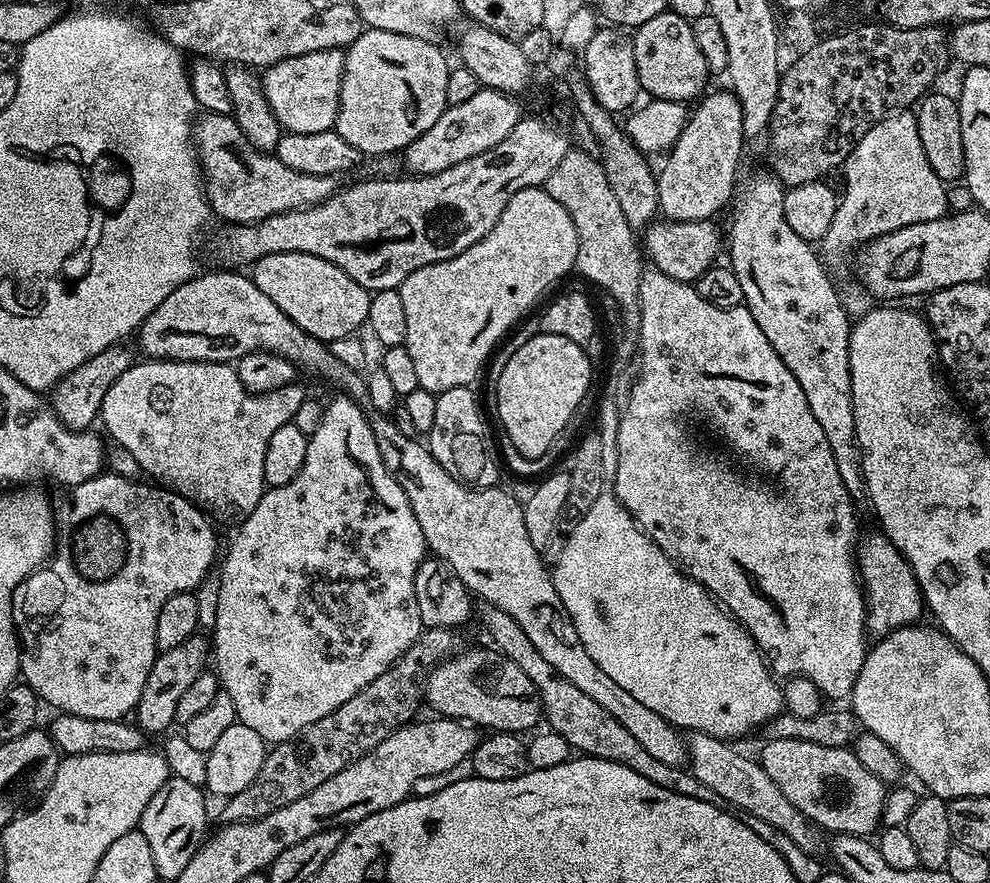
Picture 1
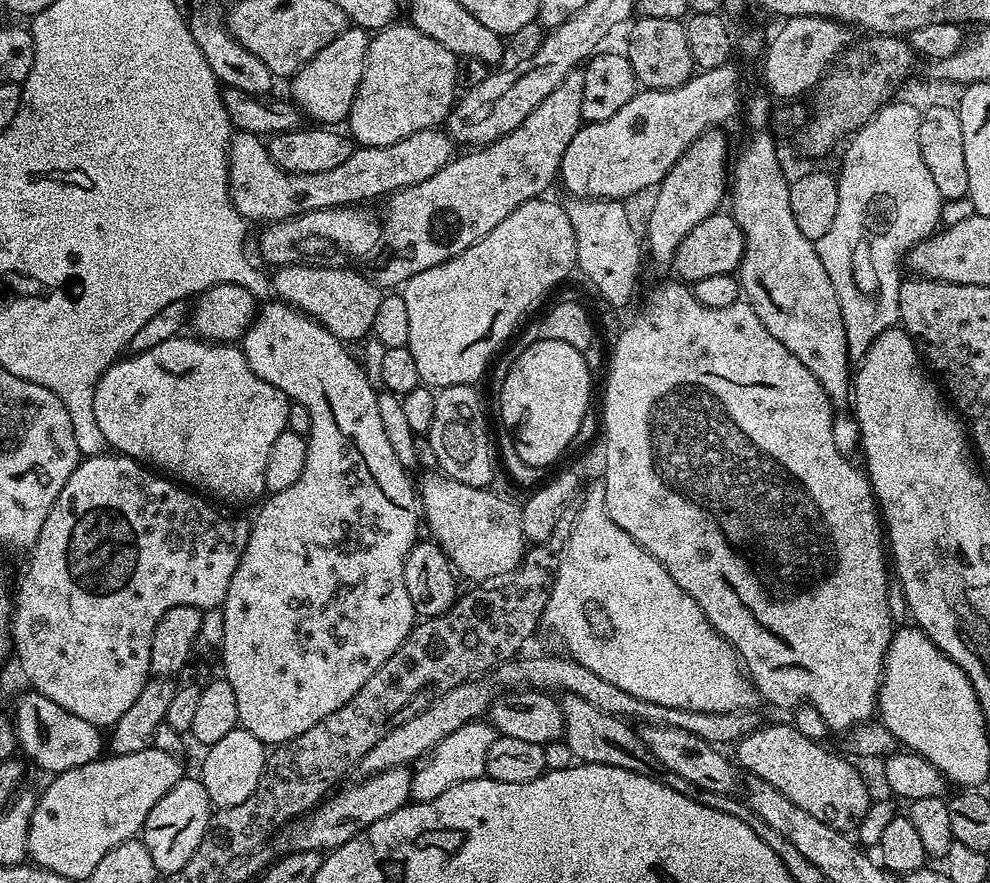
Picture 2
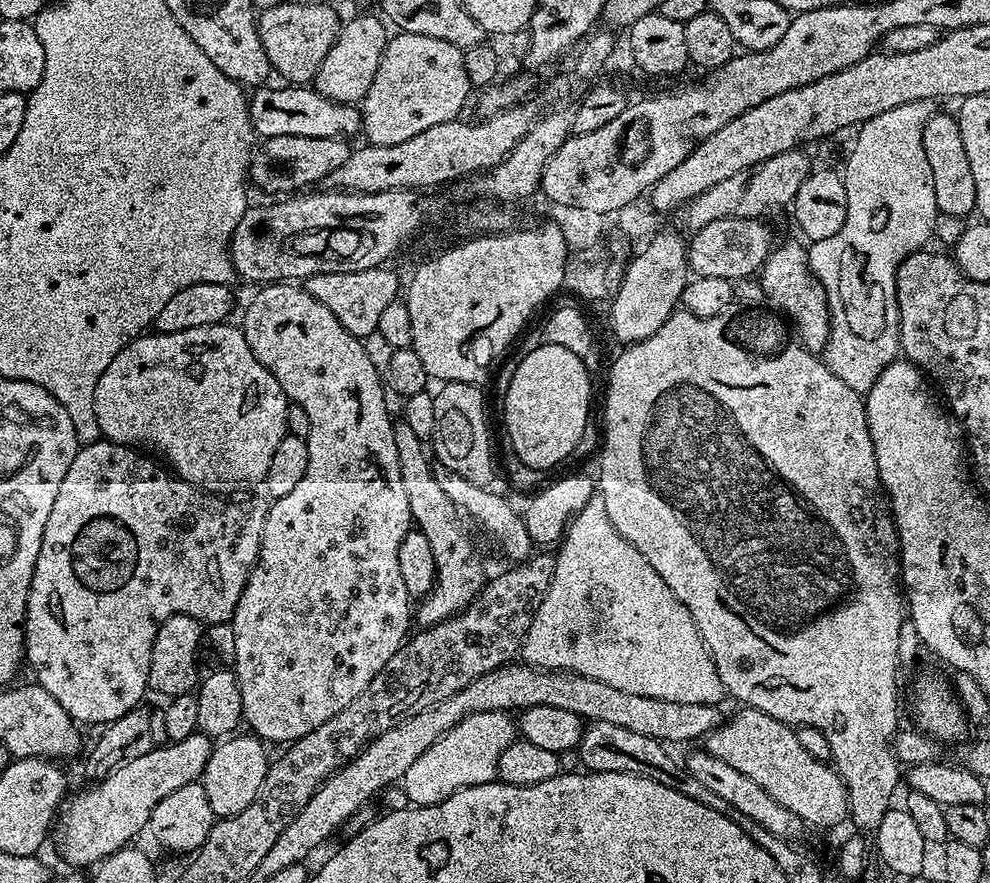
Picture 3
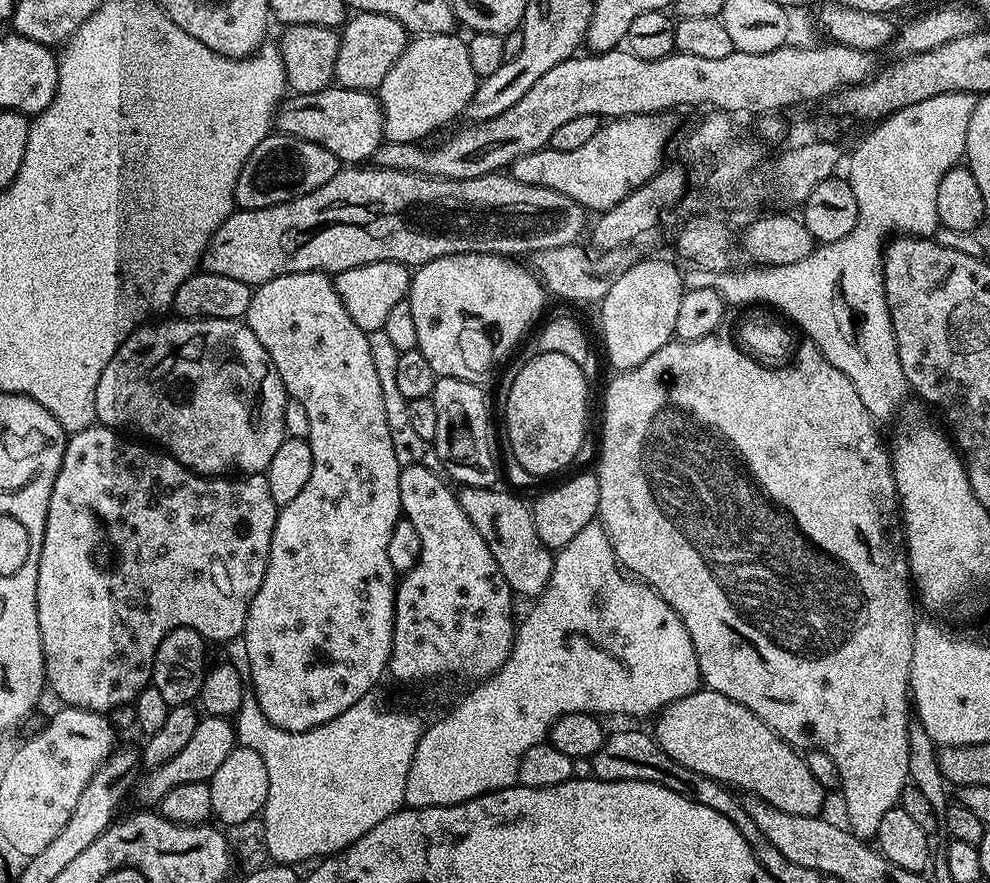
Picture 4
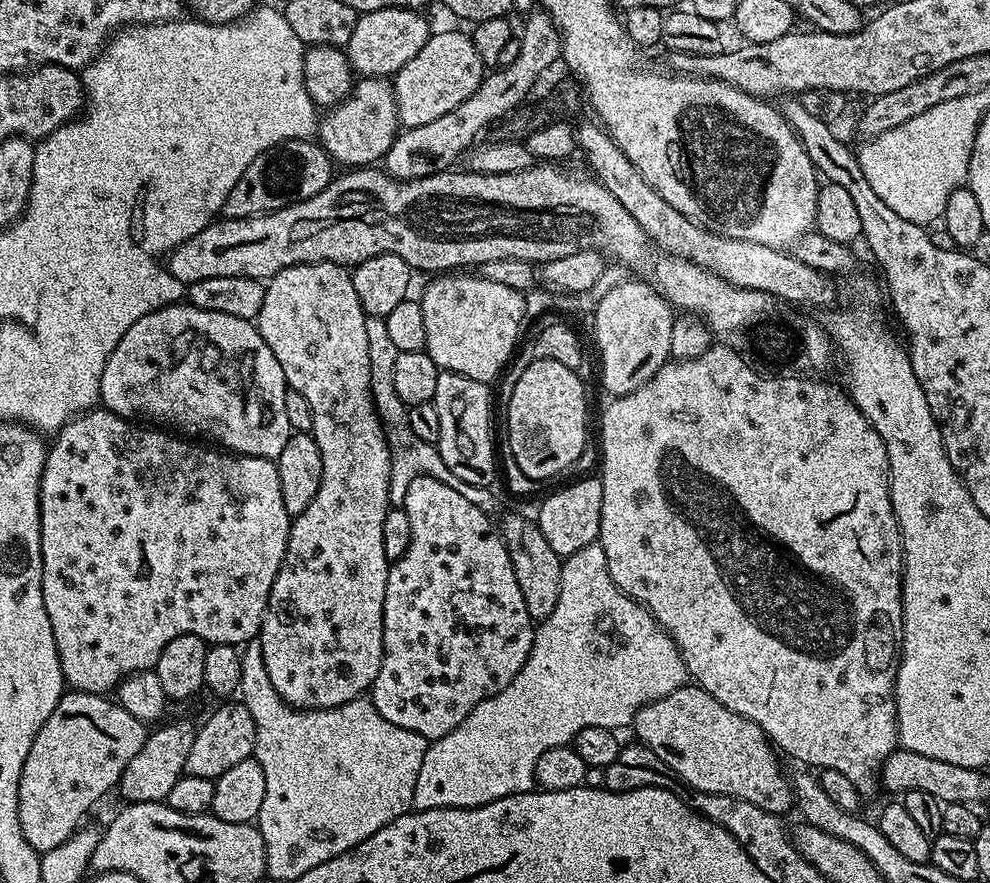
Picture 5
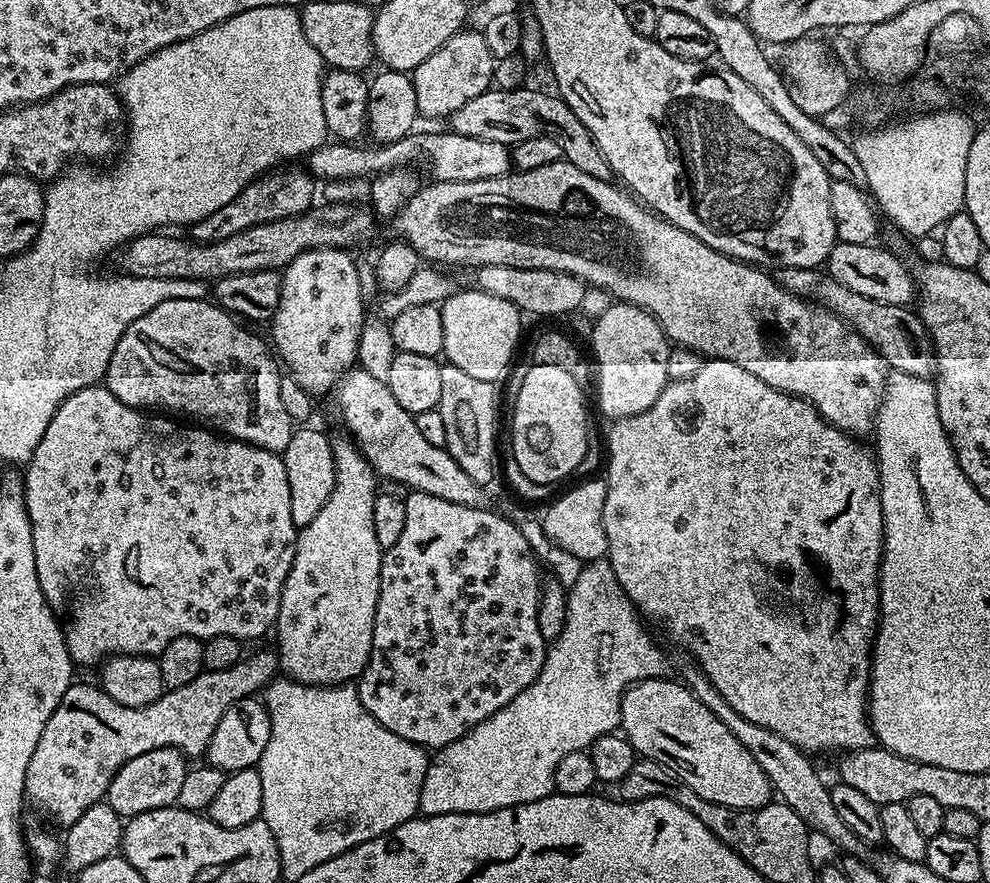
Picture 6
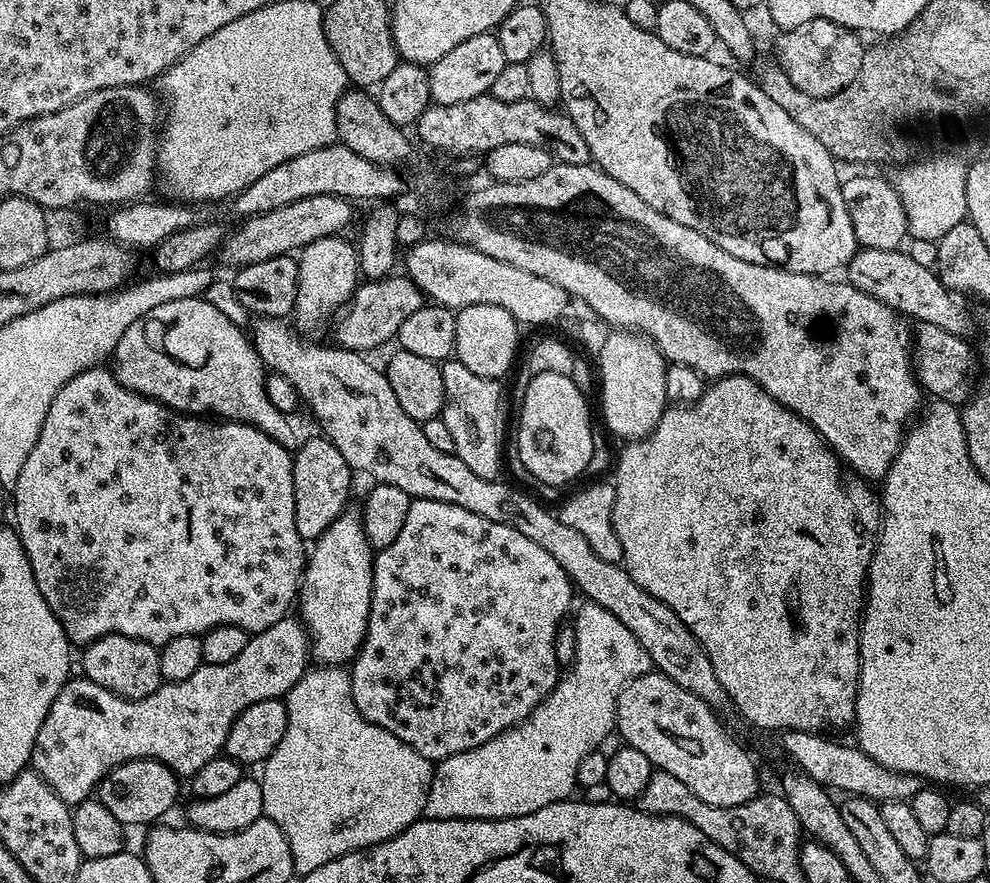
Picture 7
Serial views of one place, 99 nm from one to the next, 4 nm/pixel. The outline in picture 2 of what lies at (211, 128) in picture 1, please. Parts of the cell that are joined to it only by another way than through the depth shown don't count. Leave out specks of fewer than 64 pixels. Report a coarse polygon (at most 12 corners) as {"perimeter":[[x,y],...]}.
{"perimeter":[[439,127],[353,147],[334,170],[294,174],[257,133],[228,145],[245,221],[360,206],[426,182],[454,159]]}

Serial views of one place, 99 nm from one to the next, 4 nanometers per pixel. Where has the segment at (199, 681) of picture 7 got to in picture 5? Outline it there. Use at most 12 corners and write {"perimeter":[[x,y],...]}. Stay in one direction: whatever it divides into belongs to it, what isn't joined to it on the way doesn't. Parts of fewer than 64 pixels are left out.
{"perimeter":[[65,691],[18,782],[43,854],[119,785],[145,721]]}

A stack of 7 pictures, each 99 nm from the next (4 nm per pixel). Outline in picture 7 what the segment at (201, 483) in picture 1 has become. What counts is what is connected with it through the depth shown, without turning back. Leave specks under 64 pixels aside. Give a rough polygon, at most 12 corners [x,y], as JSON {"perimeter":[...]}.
{"perimeter":[[178,298],[116,347],[116,381],[177,413],[296,432],[218,305]]}

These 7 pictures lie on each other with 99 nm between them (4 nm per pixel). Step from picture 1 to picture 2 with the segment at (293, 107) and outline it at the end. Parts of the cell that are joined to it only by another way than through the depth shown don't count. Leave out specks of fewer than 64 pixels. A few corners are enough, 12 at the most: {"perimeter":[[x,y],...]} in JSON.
{"perimeter":[[349,26],[291,77],[309,121],[347,121],[369,39]]}

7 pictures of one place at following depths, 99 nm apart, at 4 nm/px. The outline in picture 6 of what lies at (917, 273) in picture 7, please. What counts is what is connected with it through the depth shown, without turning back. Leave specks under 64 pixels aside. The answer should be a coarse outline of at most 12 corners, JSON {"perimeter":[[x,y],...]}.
{"perimeter":[[837,242],[827,275],[887,304],[911,305],[910,268],[875,243]]}

